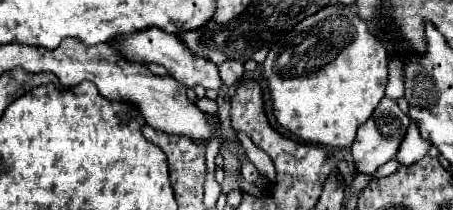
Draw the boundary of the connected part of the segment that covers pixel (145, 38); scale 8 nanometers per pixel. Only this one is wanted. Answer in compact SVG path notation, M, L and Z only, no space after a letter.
M149 27L143 31L143 35L123 35L123 39L115 39L119 45L119 51L137 63L159 63L163 65L173 79L183 83L185 87L203 85L205 89L221 89L221 79L215 63L207 63L207 59L195 59L183 43L179 43L177 35L167 35L165 31L159 31L157 27Z

